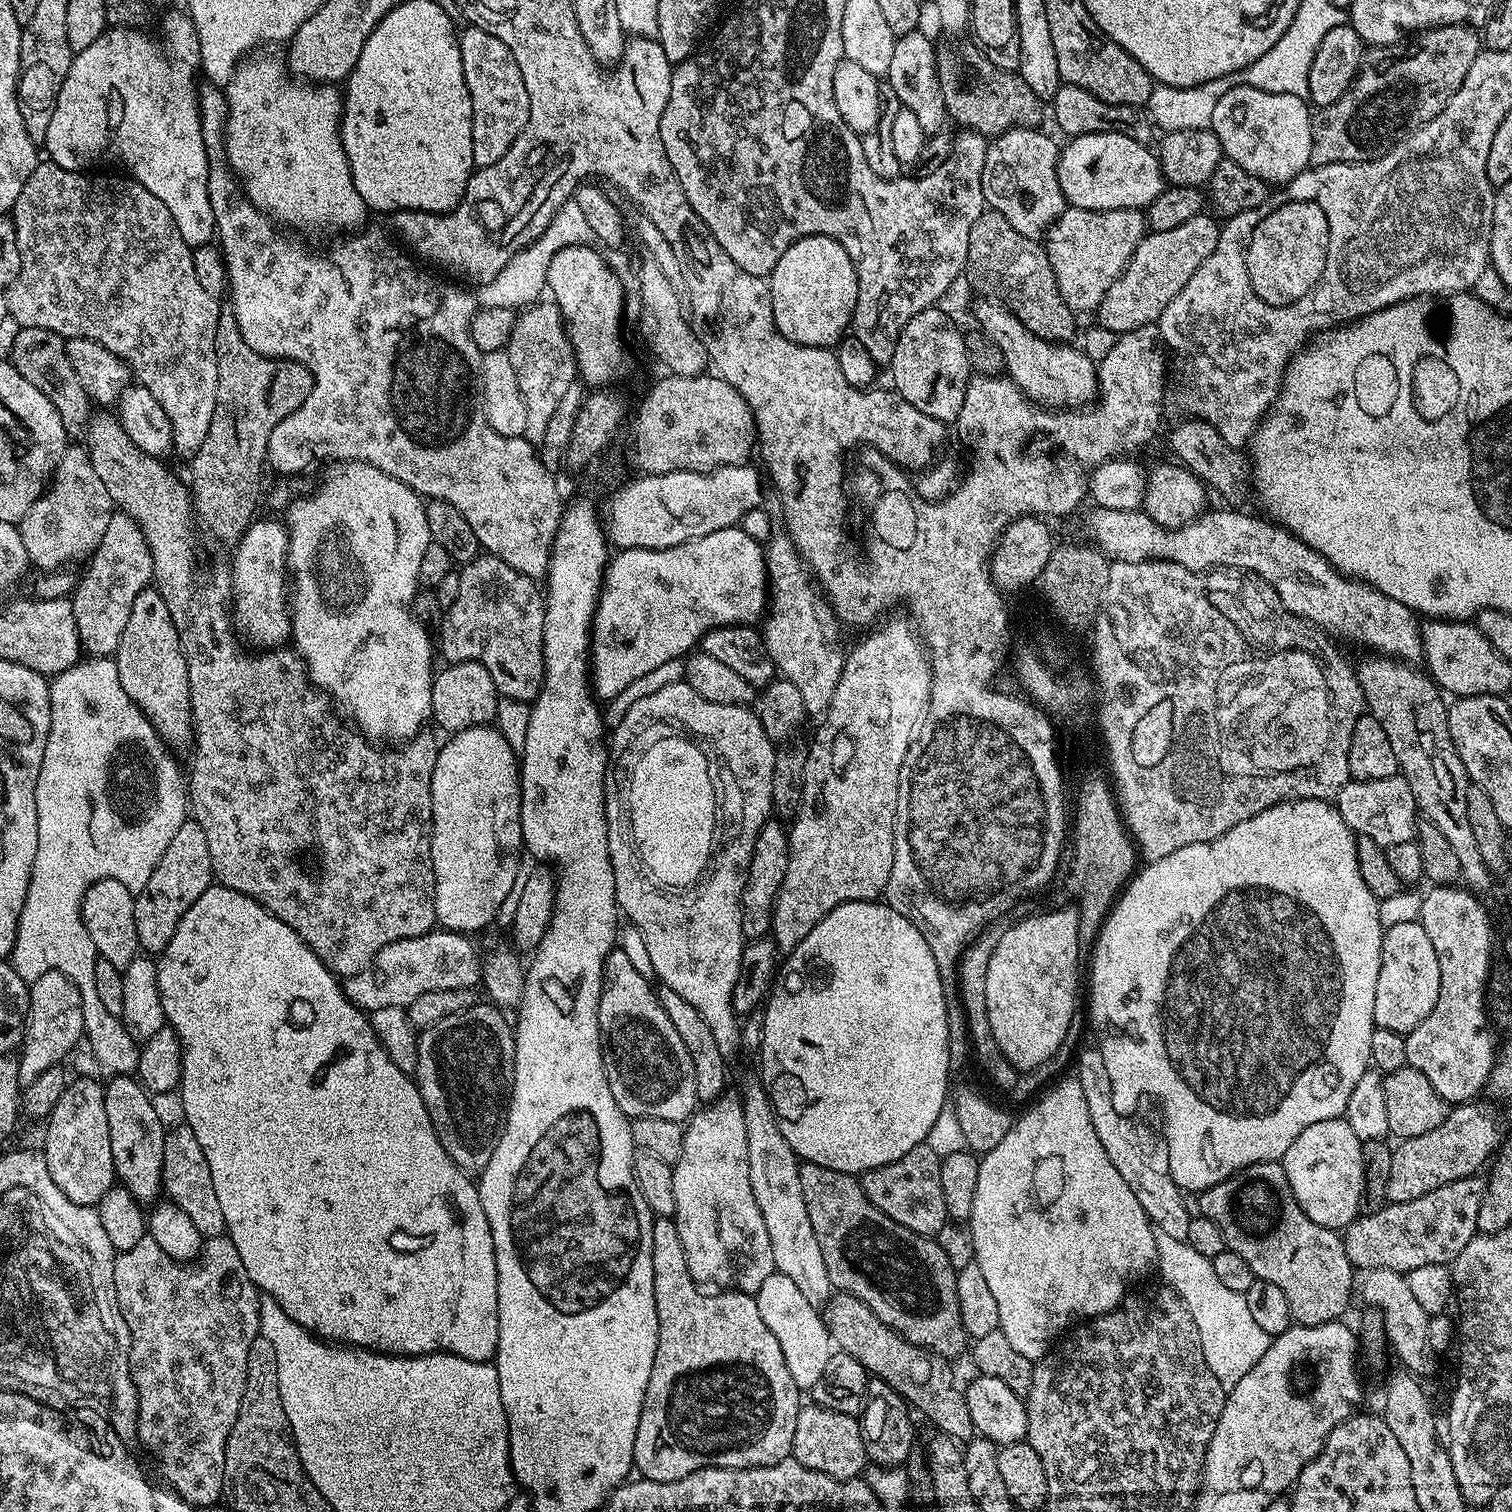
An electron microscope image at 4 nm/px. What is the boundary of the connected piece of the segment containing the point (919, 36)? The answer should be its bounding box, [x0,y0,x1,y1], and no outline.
[886,30,950,137]

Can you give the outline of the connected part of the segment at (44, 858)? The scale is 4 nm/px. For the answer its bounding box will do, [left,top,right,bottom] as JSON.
[10,658,186,1078]

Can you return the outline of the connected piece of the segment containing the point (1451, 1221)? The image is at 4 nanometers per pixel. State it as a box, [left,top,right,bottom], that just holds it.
[1342,1178,1481,1274]

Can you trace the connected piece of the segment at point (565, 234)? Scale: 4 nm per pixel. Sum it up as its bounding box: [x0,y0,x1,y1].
[474,207,580,310]

